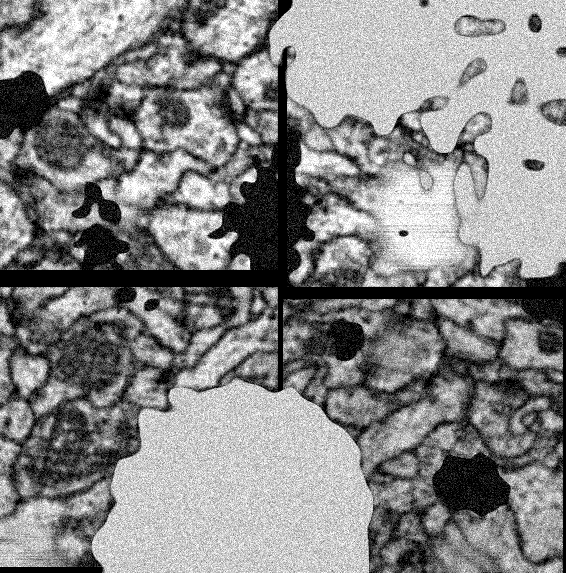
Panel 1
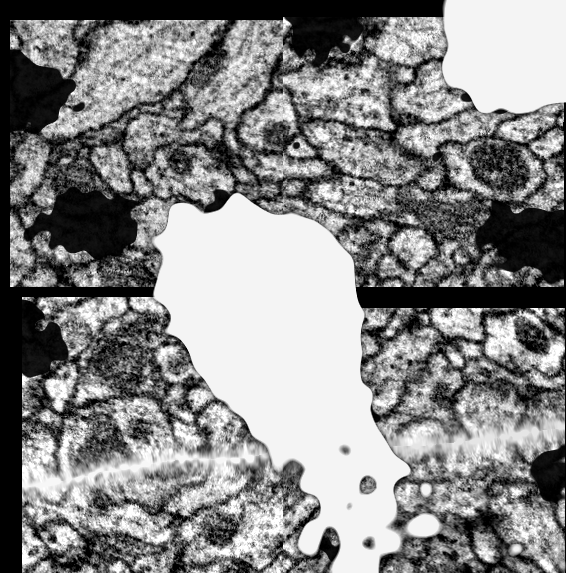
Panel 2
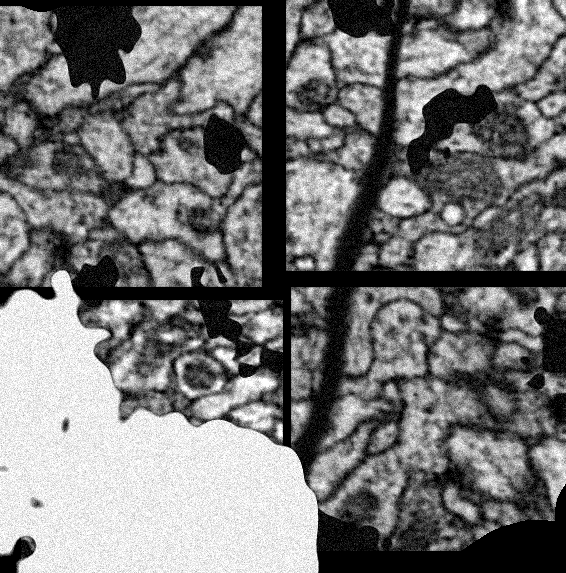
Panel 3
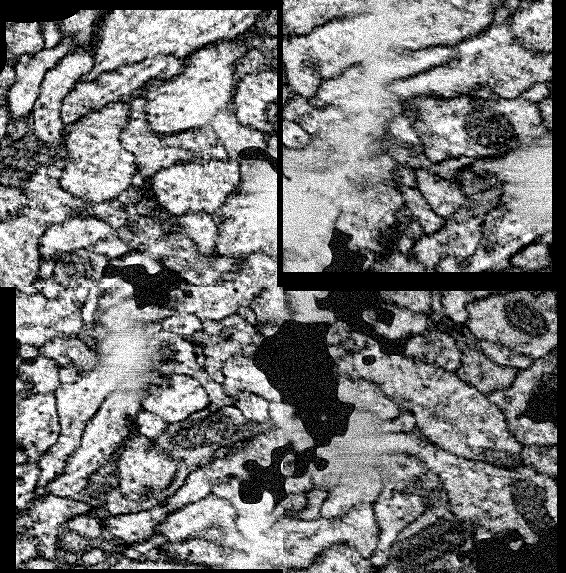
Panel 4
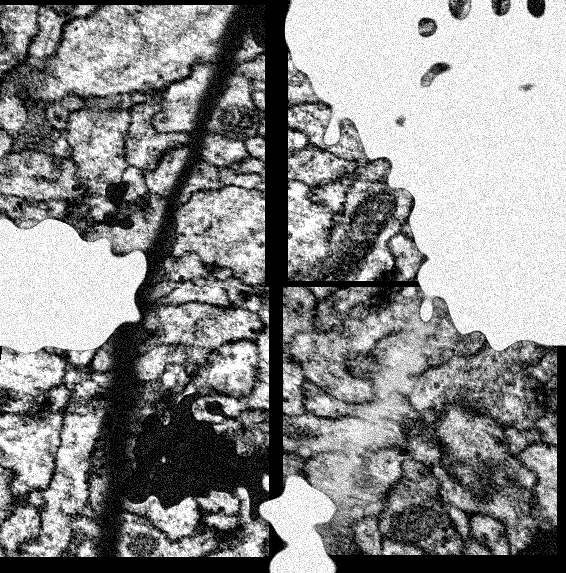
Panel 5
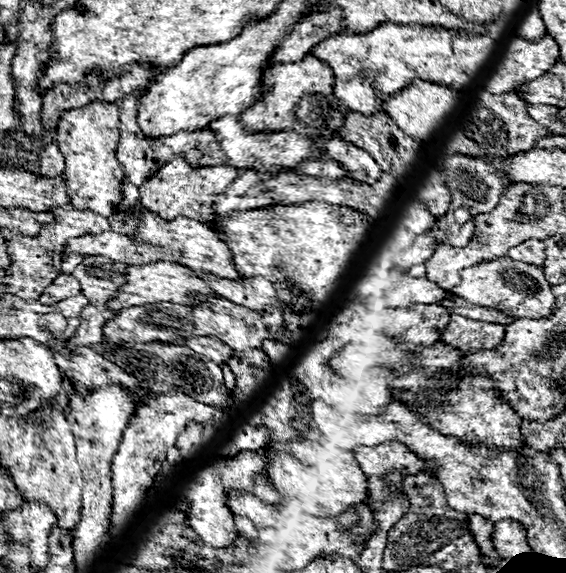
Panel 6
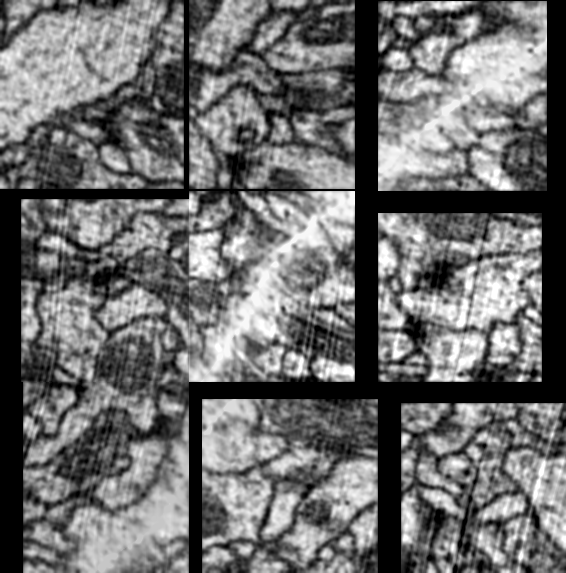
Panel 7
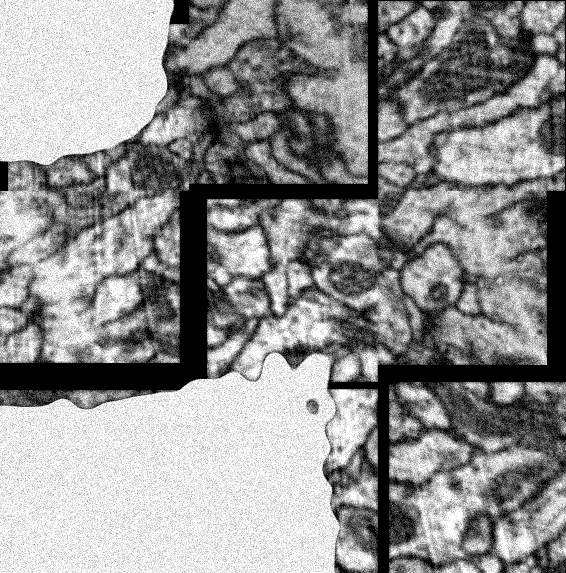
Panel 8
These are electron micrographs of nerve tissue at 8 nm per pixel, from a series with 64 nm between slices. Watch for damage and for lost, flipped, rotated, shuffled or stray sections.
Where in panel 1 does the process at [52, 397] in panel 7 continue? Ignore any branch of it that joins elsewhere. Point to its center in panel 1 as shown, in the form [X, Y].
[15, 419]

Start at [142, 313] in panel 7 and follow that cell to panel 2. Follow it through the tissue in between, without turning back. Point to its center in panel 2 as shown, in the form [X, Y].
[68, 332]

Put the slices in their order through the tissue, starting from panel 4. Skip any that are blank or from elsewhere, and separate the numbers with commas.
4, 6, 5, 3, 2, 1, 8, 7

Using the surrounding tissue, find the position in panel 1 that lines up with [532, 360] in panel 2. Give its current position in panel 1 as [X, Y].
[547, 360]

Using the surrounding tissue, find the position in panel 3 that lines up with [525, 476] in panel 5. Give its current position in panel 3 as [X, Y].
[541, 468]

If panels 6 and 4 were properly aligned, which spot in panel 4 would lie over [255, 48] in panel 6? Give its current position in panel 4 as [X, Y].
[237, 55]

